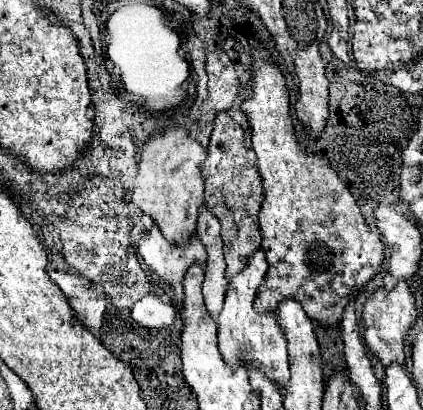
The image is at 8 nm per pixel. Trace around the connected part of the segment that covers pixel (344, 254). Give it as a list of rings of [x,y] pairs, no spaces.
[[[256,49],[254,53],[254,83],[252,83],[252,97],[248,97],[242,105],[250,127],[252,127],[252,149],[256,151],[256,167],[260,169],[262,183],[264,183],[264,203],[260,209],[260,233],[262,233],[262,251],[266,253],[268,261],[268,275],[260,285],[260,291],[254,299],[254,309],[258,313],[276,311],[280,301],[294,299],[300,301],[306,315],[320,323],[324,331],[334,329],[340,325],[344,307],[352,303],[360,287],[370,281],[382,269],[382,243],[378,235],[366,225],[354,197],[346,189],[346,185],[338,179],[336,171],[316,155],[308,155],[298,139],[290,117],[290,99],[284,77],[280,69],[268,63],[264,49]]]

